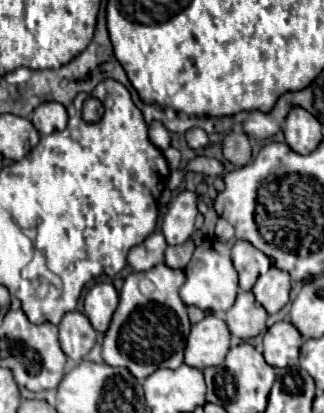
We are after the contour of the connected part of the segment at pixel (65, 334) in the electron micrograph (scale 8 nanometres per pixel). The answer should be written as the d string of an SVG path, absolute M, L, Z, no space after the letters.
M67 312L59 322L59 342L63 352L79 362L89 350L95 346L97 332L93 330L91 322L81 312Z

